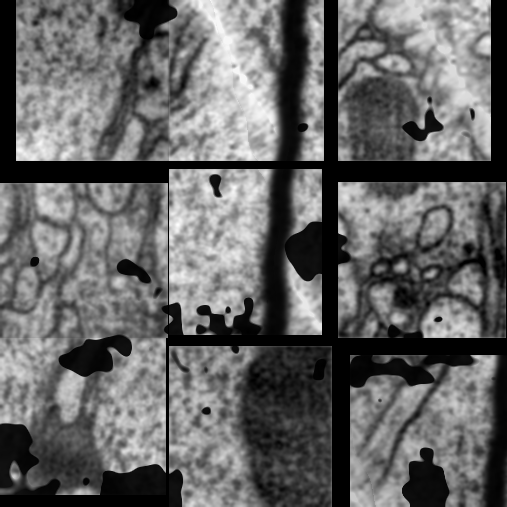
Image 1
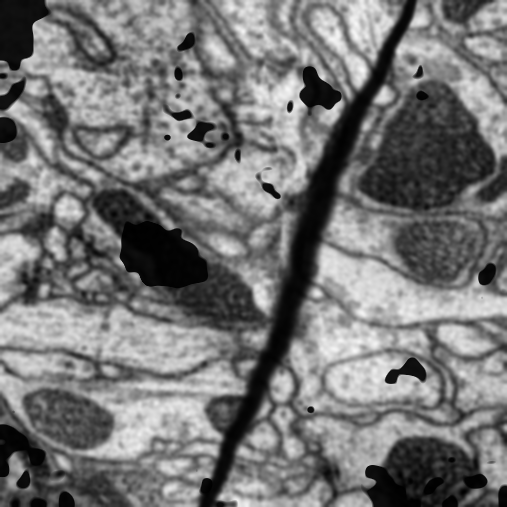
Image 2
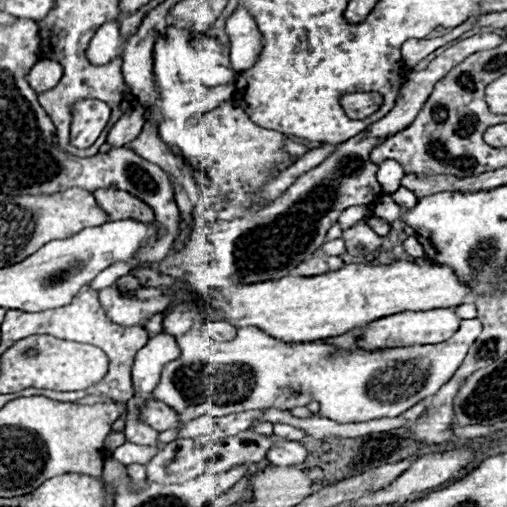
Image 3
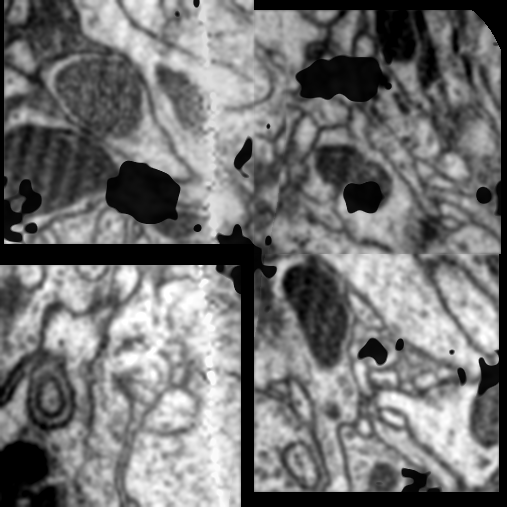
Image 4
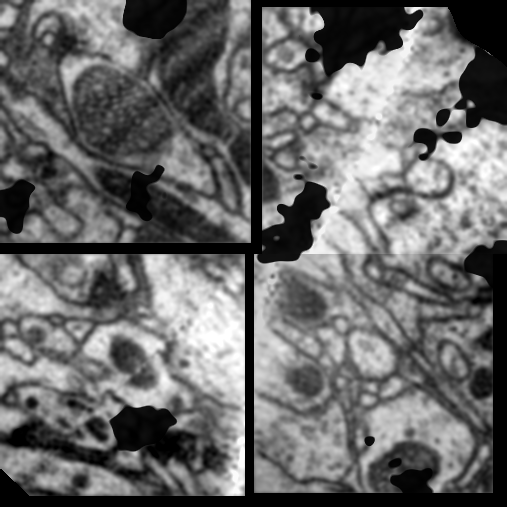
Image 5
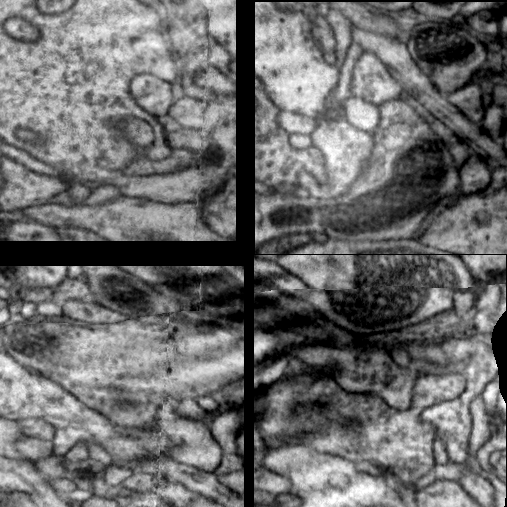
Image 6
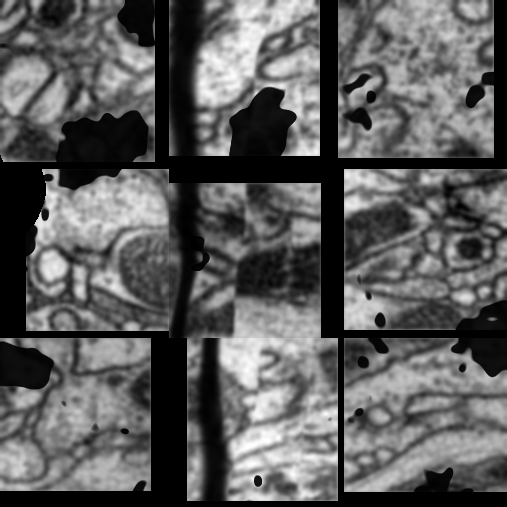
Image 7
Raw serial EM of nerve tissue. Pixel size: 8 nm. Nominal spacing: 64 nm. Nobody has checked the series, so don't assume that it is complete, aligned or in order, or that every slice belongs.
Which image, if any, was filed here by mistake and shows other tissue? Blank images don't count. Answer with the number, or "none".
1

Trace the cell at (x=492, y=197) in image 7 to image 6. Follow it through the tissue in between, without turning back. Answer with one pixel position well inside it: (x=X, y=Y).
(x=20, y=189)

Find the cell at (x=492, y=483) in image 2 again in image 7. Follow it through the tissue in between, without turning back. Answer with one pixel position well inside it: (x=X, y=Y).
(x=16, y=459)

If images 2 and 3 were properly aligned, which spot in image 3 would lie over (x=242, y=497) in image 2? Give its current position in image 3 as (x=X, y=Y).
(x=194, y=476)

